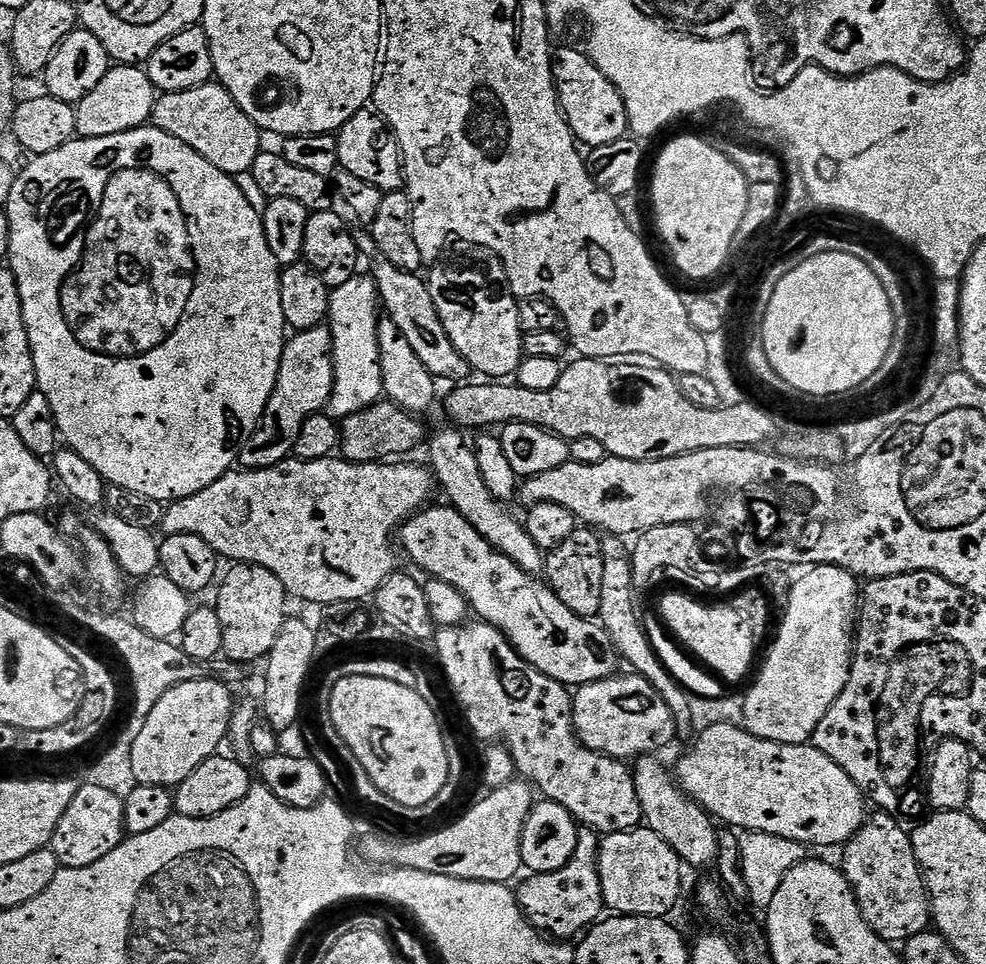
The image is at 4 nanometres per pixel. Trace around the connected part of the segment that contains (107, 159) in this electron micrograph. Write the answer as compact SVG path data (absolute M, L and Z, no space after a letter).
M155 126L135 128L122 136L90 138L89 140L73 138L58 150L50 150L41 156L32 156L29 161L24 169L19 169L6 205L8 221L10 222L10 246L8 247L7 263L18 282L24 325L28 331L28 341L34 358L36 387L39 392L46 394L46 398L50 398L50 407L54 410L54 418L63 443L67 447L73 448L78 454L82 454L82 458L86 458L86 462L90 462L90 466L94 466L94 470L98 470L98 474L102 474L102 478L109 485L124 487L134 494L142 494L147 498L171 502L190 498L190 494L198 494L202 490L206 490L206 486L218 482L218 478L222 478L228 472L233 471L234 465L240 459L240 451L243 450L244 443L255 434L256 428L260 425L262 414L266 410L266 402L270 402L270 394L274 394L274 386L280 369L280 359L284 353L286 325L282 314L282 290L280 289L282 266L274 258L274 254L270 250L270 242L266 242L263 215L258 210L254 210L254 206L250 206L250 202L246 202L246 194L242 194L242 190L237 186L233 177L227 176L222 170L218 170L218 166L206 162L206 158L202 158L202 154L198 154L193 148L186 146L186 142L178 142L178 138L161 132Z

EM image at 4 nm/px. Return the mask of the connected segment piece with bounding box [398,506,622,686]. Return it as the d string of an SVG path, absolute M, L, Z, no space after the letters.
M451 506L444 508L425 507L416 515L405 520L398 532L398 544L404 552L421 568L431 579L440 579L460 591L468 601L468 607L476 612L481 621L493 624L500 633L514 646L516 653L530 666L534 666L542 674L554 678L565 686L579 686L605 680L617 675L616 668L622 664L622 659L611 640L610 634L604 625L592 618L585 618L574 614L570 606L566 606L558 598L558 594L543 579L533 573L523 572L506 554L502 554L462 514Z

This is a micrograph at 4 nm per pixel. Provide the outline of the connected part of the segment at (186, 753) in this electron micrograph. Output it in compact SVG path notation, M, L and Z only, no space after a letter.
M220 681L183 682L166 691L146 718L142 734L133 742L134 777L138 784L153 784L171 789L180 784L204 760L217 755L219 746L232 726L233 689Z

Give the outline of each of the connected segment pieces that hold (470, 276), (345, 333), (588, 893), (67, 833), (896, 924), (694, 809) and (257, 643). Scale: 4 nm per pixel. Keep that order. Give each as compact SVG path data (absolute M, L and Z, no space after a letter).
M436 268L432 273L427 273L430 298L434 298L434 306L438 310L438 318L442 318L442 326L454 342L458 354L466 358L469 369L481 372L484 378L508 378L515 373L524 359L524 338L526 333L520 329L518 322L518 300L511 294L500 296L500 288L492 284L488 276L480 272L459 272L452 268L447 272L444 268Z
M358 274L354 278L350 278L350 282L342 282L342 286L331 289L326 324L327 327L331 328L334 338L334 390L326 412L337 422L343 422L347 416L353 416L370 406L381 403L384 396L382 362L378 350L378 326L381 319L380 292L371 275Z
M581 827L579 834L574 854L562 870L529 875L529 880L518 888L518 903L528 921L537 932L560 942L575 941L581 934L587 933L606 912L598 868L601 837L594 829L586 827Z
M84 782L77 787L70 806L66 806L66 814L62 814L54 830L50 847L61 868L81 868L94 866L94 862L106 858L106 854L125 839L124 797L102 786Z
M876 814L856 833L856 837L843 845L842 871L852 885L852 893L867 924L889 942L906 942L918 934L929 931L933 923L932 901L924 873L916 860L909 829L895 824L888 814Z
M655 755L641 756L634 764L638 802L644 811L643 823L654 830L654 834L670 842L670 846L689 869L704 868L707 864L715 865L719 854L717 821L705 812L701 804L691 800L681 790L673 773L669 769L667 772L656 760L659 759Z
M236 562L229 568L219 581L220 593L214 601L218 622L222 622L223 655L236 663L263 661L282 634L290 597L282 582L262 566Z

